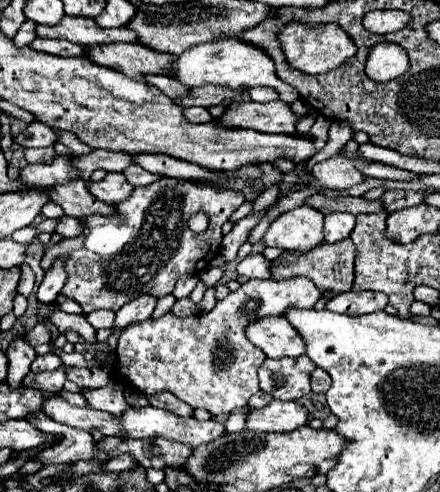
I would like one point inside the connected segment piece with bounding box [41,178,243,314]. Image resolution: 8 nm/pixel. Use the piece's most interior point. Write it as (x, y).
(146, 245)

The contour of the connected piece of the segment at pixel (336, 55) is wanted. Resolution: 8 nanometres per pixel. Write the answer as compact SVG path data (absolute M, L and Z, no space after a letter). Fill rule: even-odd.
M293 20L279 30L277 38L285 52L287 64L305 74L325 74L325 72L337 68L337 64L343 64L347 58L355 56L355 52L357 52L357 46L349 38L349 34L335 22L309 28L307 24Z

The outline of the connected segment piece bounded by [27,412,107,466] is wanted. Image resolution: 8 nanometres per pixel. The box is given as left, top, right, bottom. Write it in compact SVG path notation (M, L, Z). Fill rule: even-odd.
M43 412L30 414L27 420L40 431L51 431L51 434L61 434L63 440L53 448L39 452L33 460L49 466L49 464L63 464L63 462L77 462L77 460L99 460L107 462L107 456L95 448L95 440L89 432L79 428L71 428L67 424L57 424Z

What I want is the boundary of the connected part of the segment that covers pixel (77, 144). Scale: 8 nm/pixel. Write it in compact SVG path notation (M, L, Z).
M55 130L55 133L57 134L57 141L68 147L75 156L88 154L92 150L71 132Z

